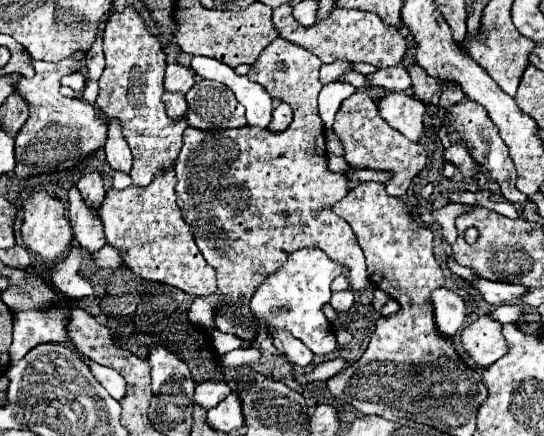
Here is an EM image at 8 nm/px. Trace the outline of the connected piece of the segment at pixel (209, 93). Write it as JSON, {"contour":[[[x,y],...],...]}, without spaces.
{"contour":[[[200,79],[186,93],[186,101],[188,101],[186,119],[190,127],[208,131],[246,125],[244,109],[226,85]]]}

